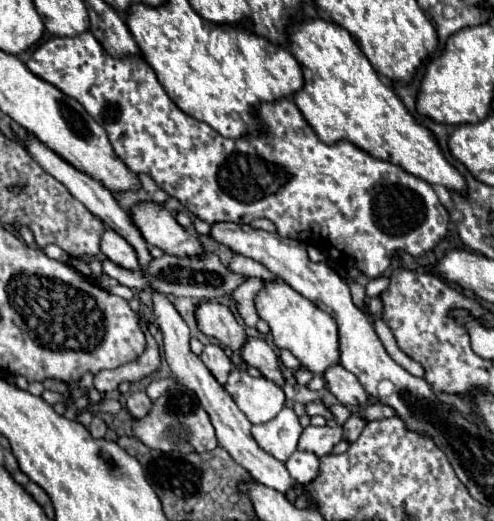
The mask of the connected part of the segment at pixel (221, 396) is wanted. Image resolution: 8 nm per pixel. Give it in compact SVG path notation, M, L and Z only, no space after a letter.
M151 291L153 293L153 315L155 315L155 323L159 325L159 329L163 331L163 339L165 339L165 361L169 363L173 375L177 377L177 381L185 387L189 387L197 397L199 403L203 405L203 409L207 409L211 423L217 431L217 441L219 445L243 467L251 473L251 477L267 487L273 487L281 493L285 493L287 489L291 489L295 485L295 481L289 477L285 463L277 461L275 457L271 457L269 453L265 453L253 439L251 435L251 423L247 421L247 417L243 415L243 411L235 405L235 401L231 399L231 395L225 391L223 385L219 385L215 381L215 377L211 375L211 371L203 365L203 361L191 353L189 349L189 327L185 325L185 321L181 319L181 315L177 313L177 309L165 299L163 293L159 291Z

